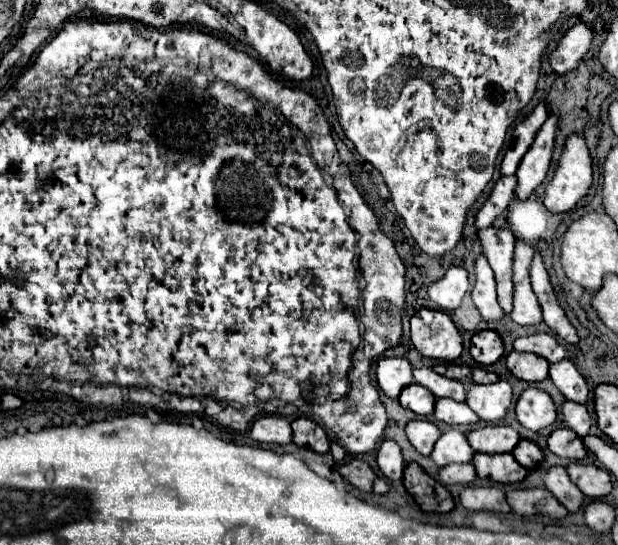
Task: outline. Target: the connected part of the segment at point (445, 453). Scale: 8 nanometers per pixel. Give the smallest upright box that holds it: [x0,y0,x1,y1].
[430,429,474,467]

